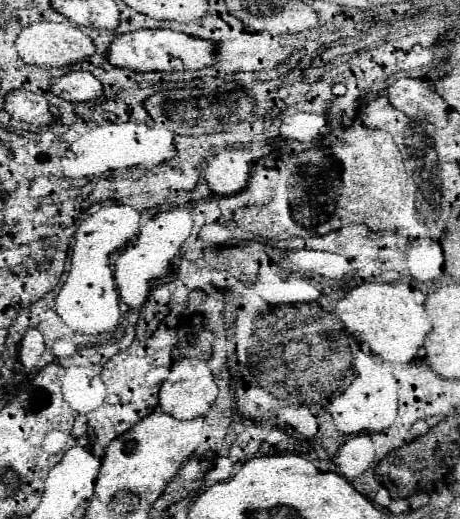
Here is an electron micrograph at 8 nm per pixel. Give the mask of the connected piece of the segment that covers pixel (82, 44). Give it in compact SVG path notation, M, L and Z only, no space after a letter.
M63 20L57 24L39 22L35 26L29 26L17 38L17 46L19 46L19 52L23 56L23 62L35 64L35 66L67 66L67 64L73 64L73 62L93 54L91 40L71 20Z

